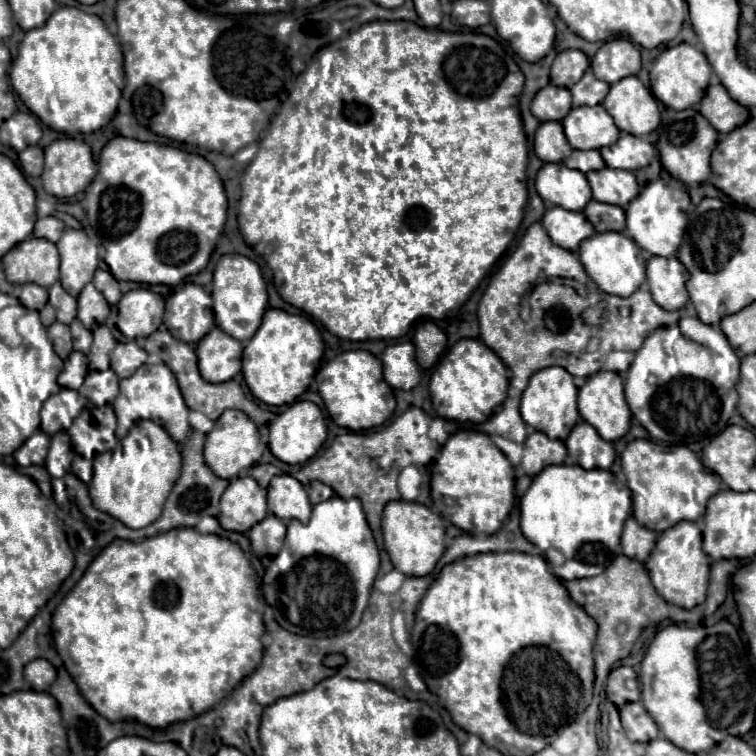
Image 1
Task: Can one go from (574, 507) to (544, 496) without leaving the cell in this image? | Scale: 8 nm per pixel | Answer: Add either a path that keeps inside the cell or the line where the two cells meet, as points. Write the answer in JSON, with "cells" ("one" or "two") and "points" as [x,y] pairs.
{"cells":"one","points":[[542,498]]}

